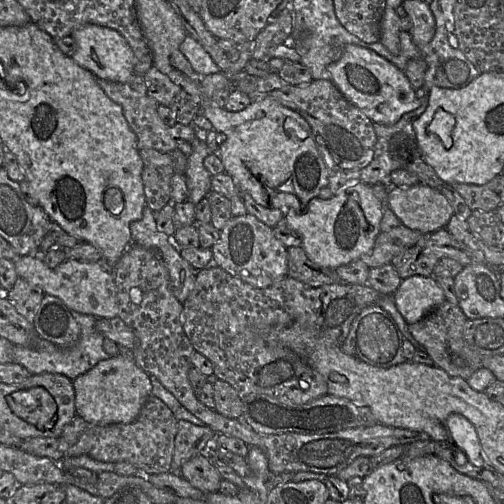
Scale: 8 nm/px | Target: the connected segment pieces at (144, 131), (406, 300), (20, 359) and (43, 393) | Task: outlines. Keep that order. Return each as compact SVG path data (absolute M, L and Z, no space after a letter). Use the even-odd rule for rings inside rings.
M134 74L125 82L111 82L97 77L96 80L106 95L121 106L125 119L137 137L140 149L149 148L171 154L178 150L180 144L192 143L196 138L193 125L183 125L177 122L174 126L168 126L162 121L157 111L159 103L150 95L142 75Z
M422 275L402 279L392 299L408 324L420 321L446 300L434 277Z
M72 311L72 314L80 326L79 339L73 346L61 348L37 337L32 345L13 344L13 362L24 366L32 375L57 373L73 380L93 368L98 362L110 359L112 356L103 348L104 337L96 328L97 318L75 311Z
M41 386L13 392L8 404L17 416L41 430L52 429L58 419L55 399Z

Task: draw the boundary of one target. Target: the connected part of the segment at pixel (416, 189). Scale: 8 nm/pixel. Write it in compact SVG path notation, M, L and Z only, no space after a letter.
M423 183L389 187L388 204L407 228L422 233L445 228L454 215L447 198L437 188Z

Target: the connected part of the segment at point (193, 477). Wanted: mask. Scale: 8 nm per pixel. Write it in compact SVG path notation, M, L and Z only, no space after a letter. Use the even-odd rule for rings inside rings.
M202 454L186 461L180 468L180 474L204 493L219 492L220 482L223 479L210 460Z

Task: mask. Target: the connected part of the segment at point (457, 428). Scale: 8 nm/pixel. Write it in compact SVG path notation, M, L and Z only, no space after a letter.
M454 413L446 420L450 444L461 450L467 461L474 465L484 462L478 434L473 424L463 415Z

